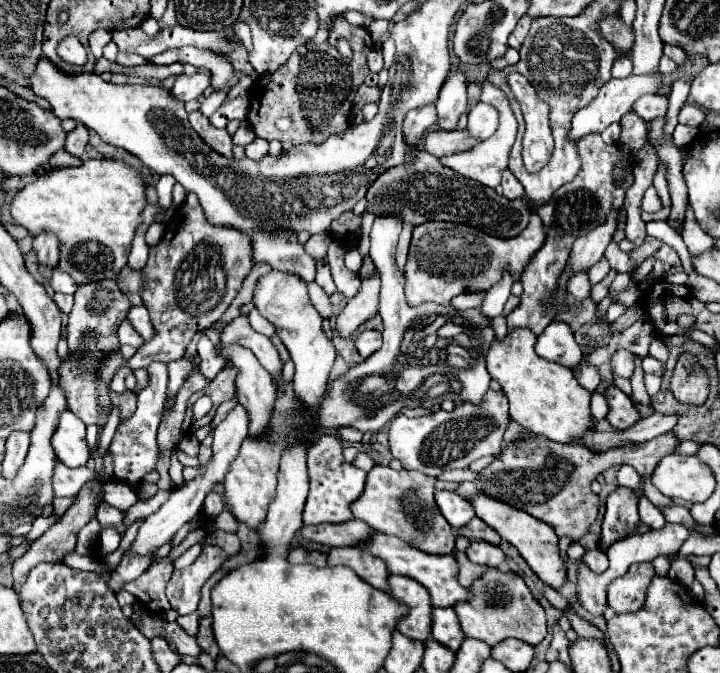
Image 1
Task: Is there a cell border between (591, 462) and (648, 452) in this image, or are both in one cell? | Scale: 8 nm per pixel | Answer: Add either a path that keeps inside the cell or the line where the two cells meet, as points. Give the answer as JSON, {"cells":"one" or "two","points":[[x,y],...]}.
{"cells":"one","points":[[620,454]]}

